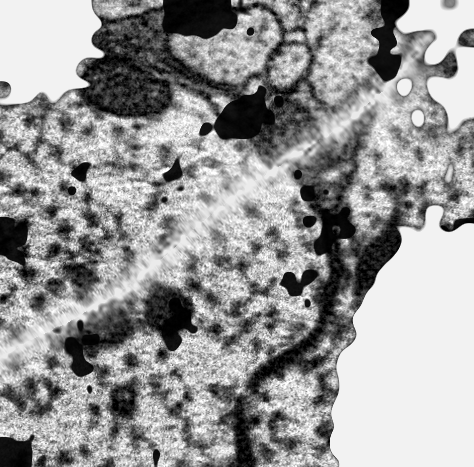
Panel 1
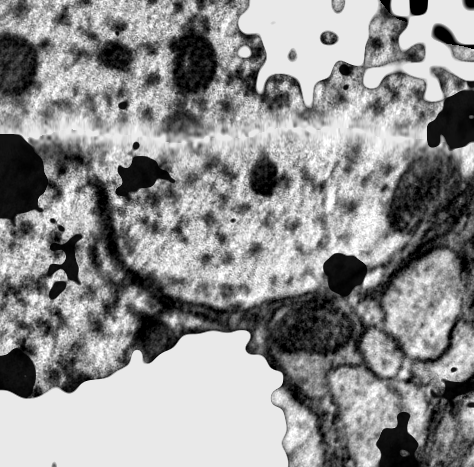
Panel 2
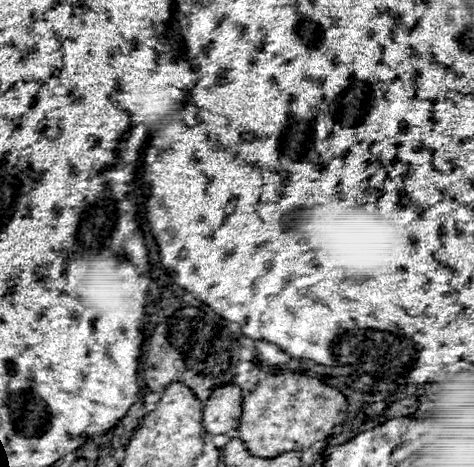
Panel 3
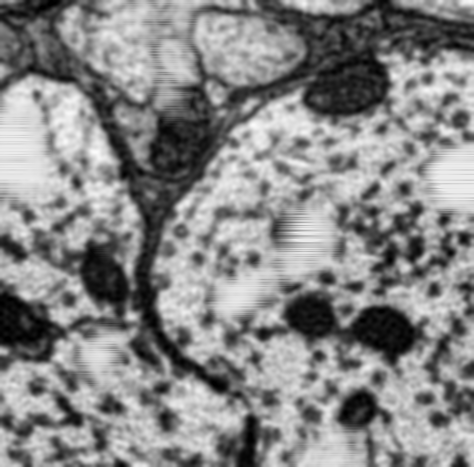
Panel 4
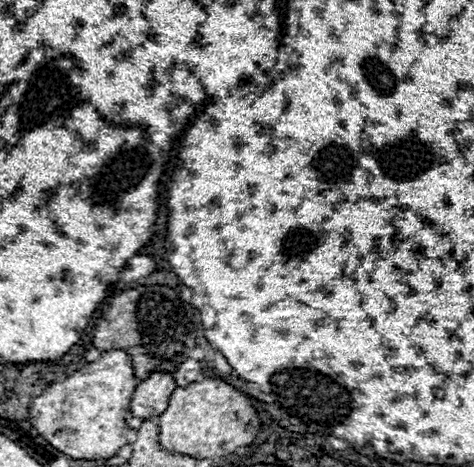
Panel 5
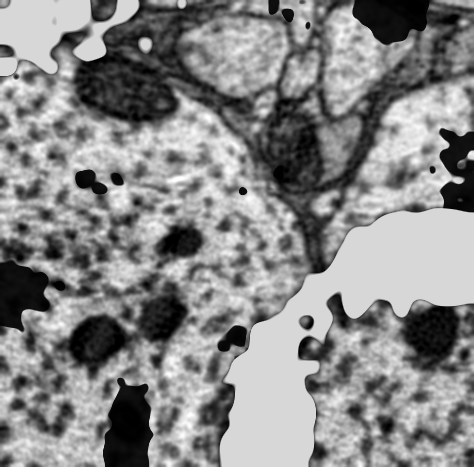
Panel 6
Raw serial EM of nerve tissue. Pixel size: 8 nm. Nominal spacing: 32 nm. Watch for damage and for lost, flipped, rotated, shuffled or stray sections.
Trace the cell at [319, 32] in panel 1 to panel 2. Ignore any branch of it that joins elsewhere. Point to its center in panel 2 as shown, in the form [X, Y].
[386, 422]

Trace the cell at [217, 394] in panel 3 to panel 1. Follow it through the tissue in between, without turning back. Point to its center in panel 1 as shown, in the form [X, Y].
[287, 66]

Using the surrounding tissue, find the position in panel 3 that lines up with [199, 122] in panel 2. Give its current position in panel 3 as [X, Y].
[316, 144]

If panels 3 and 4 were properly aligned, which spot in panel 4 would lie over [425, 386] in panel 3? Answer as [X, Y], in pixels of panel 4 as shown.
[385, 42]

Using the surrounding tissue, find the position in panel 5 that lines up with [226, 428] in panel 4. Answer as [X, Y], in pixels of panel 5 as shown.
[255, 39]

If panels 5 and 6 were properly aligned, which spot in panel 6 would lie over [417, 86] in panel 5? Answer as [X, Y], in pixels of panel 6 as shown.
[93, 421]

